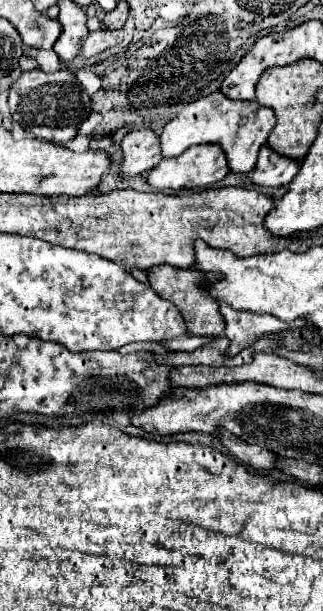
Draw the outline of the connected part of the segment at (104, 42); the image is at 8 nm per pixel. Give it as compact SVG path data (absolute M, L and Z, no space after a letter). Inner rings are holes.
M101 28L101 30L95 30L91 32L85 42L83 42L83 48L81 48L81 54L85 58L91 58L91 56L97 56L99 52L119 44L123 40L123 30L107 30L107 28Z

